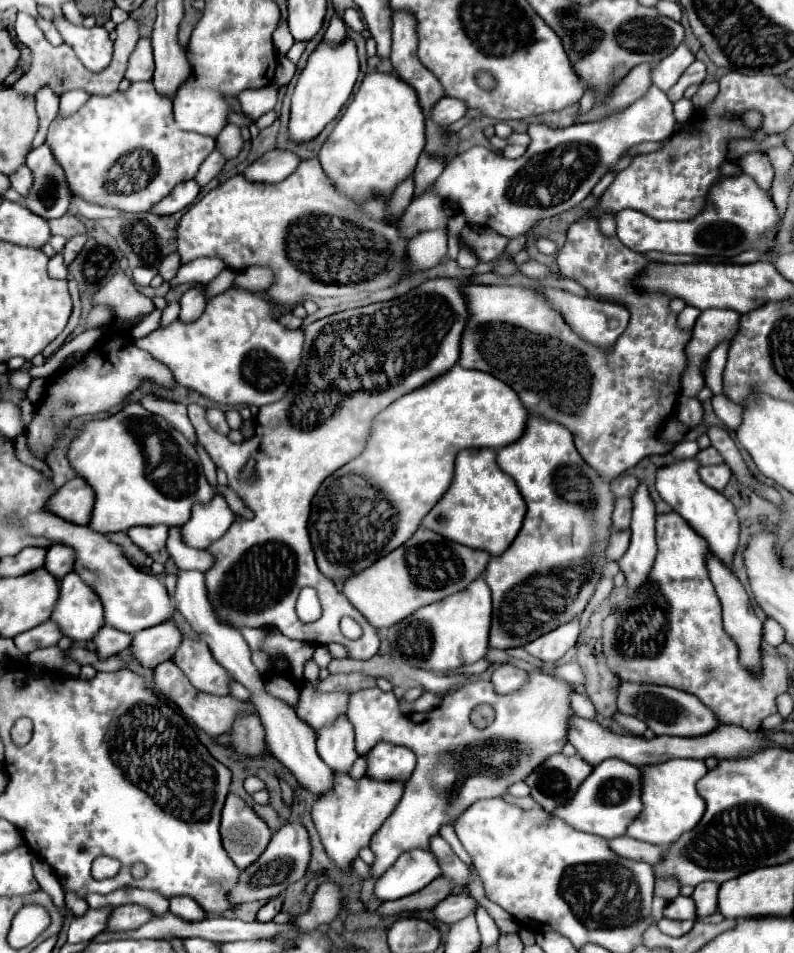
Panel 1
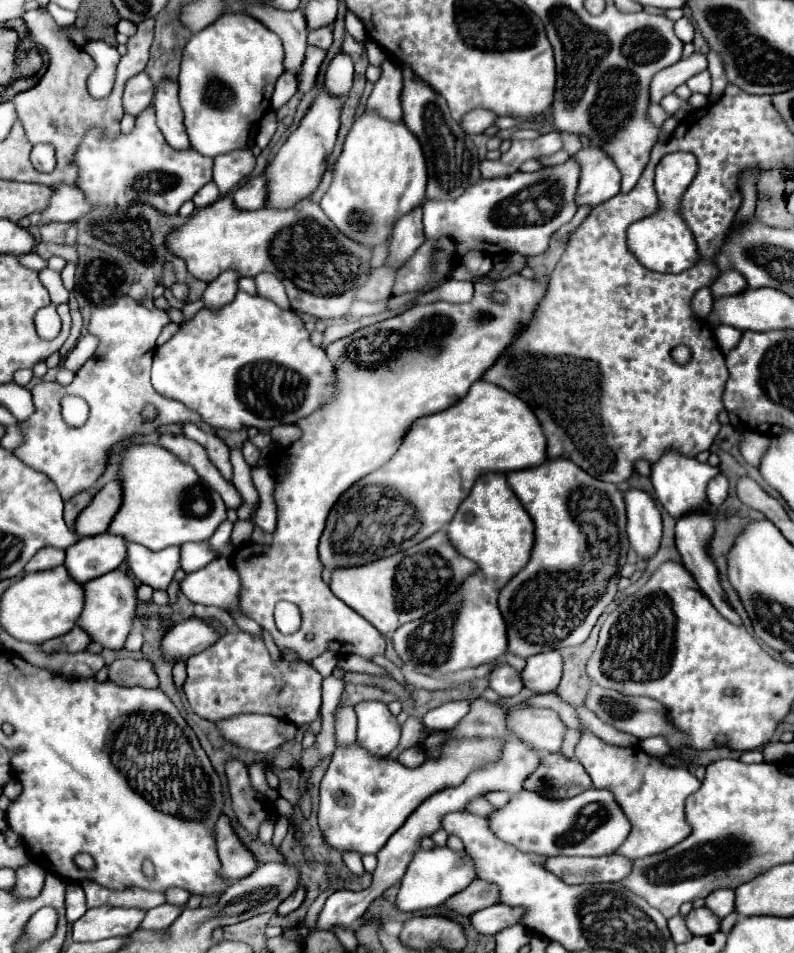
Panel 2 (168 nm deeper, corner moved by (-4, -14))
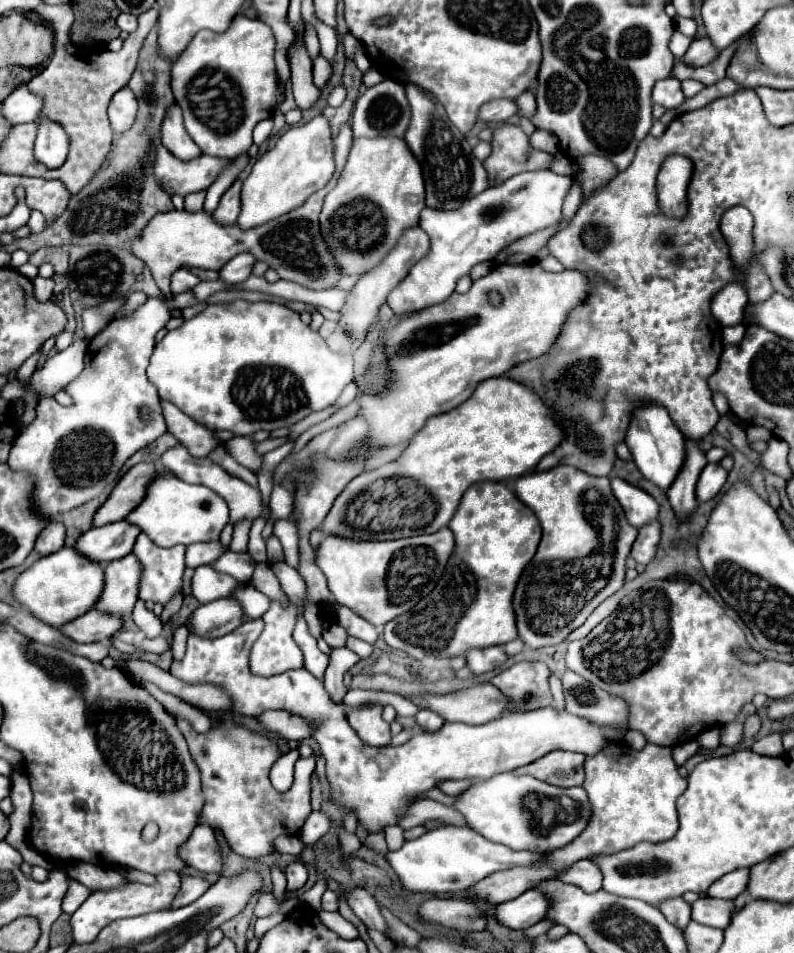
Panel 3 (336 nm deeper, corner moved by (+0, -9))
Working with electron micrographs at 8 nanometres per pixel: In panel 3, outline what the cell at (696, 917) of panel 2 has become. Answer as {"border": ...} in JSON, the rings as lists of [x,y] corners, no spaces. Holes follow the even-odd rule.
{"border":[[[700,897],[696,903],[692,903],[692,919],[702,925],[726,929],[732,919],[732,913],[734,913],[734,901]]]}

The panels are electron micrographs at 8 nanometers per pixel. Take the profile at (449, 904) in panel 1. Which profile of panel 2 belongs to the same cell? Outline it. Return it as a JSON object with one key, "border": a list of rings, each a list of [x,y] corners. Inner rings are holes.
{"border":[[[492,904],[474,912],[470,916],[470,924],[478,934],[496,934],[502,928],[518,924],[522,918],[520,908],[508,908],[506,904]]]}

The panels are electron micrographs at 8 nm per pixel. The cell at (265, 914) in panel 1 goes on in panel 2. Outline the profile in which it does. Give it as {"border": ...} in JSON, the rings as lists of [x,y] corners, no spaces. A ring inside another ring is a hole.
{"border":[[[300,886],[292,896],[288,896],[282,904],[280,904],[280,908],[278,908],[278,914],[280,916],[286,916],[286,914],[290,914],[290,912],[294,912],[300,904],[302,904],[302,900],[304,900],[304,896],[306,896],[306,890]]]}

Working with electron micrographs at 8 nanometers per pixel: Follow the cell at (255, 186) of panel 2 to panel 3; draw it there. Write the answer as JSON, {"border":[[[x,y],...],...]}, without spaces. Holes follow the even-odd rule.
{"border":[[[238,179],[222,195],[218,209],[212,213],[214,221],[218,221],[220,225],[236,225],[236,219],[240,215],[240,189],[242,189],[242,181]]]}

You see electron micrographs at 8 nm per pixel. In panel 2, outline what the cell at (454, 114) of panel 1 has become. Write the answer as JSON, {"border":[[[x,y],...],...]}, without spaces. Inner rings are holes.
{"border":[[[472,110],[472,112],[468,112],[466,116],[464,116],[464,120],[462,120],[462,128],[464,128],[464,132],[468,132],[468,134],[482,134],[488,126],[492,126],[494,124],[494,120],[496,120],[496,114],[494,112],[488,112],[488,110]]]}

